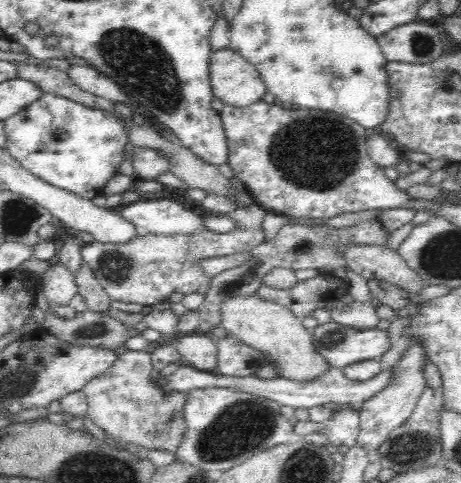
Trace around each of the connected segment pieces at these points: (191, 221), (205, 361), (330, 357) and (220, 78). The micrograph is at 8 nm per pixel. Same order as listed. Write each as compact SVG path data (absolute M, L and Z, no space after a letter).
M146 200L126 205L121 215L134 224L140 231L157 231L160 236L176 236L176 234L198 234L208 230L204 225L202 214L186 209L174 200Z
M190 333L175 339L183 364L212 373L217 366L217 346L212 335Z
M331 320L311 332L316 350L332 368L379 359L388 350L391 340L387 331L358 330Z
M230 48L212 52L208 69L213 95L224 101L226 105L242 108L254 104L256 101L262 101L262 96L267 92L262 77L256 68Z

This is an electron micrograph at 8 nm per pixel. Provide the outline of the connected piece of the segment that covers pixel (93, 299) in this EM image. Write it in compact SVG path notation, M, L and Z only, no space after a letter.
M83 262L80 270L78 270L78 274L75 276L75 281L77 284L77 294L84 297L87 309L106 315L108 308L110 308L110 297L101 287L98 280L96 280L92 270Z

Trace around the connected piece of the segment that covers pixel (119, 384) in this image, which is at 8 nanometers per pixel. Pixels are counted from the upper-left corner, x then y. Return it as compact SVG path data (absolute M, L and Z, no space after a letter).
M129 350L119 354L112 366L87 382L81 389L87 399L87 417L106 433L111 443L120 447L138 446L144 450L162 450L176 455L187 434L184 408L185 393L166 393L152 381L152 359L148 351Z

